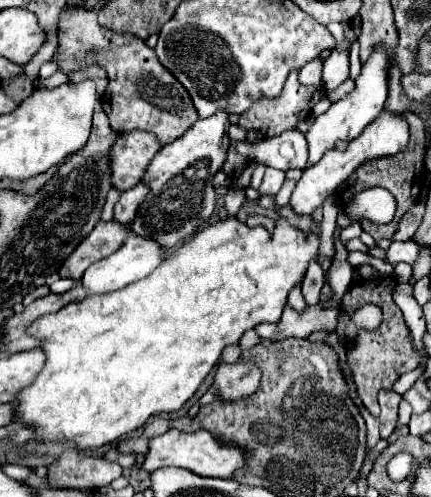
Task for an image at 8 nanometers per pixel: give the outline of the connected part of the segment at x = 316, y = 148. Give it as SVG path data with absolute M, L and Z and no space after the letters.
M377 43L371 57L365 61L361 75L355 79L355 89L343 97L341 101L333 103L323 115L319 115L307 131L307 145L309 145L309 165L317 163L325 151L335 147L335 141L351 141L355 139L367 123L371 123L385 107L387 91L389 91L389 67L391 67L391 53L383 43Z

